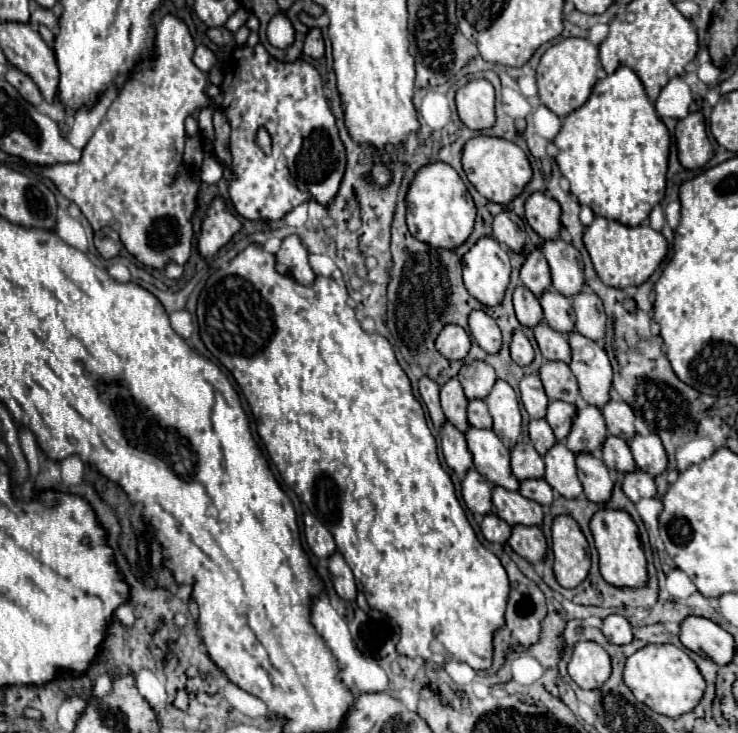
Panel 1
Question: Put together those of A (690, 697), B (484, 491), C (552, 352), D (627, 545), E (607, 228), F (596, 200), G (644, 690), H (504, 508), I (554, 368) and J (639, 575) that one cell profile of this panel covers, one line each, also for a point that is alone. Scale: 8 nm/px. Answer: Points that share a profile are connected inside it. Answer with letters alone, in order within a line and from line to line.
A G
B
C
D J
E
F
H
I

